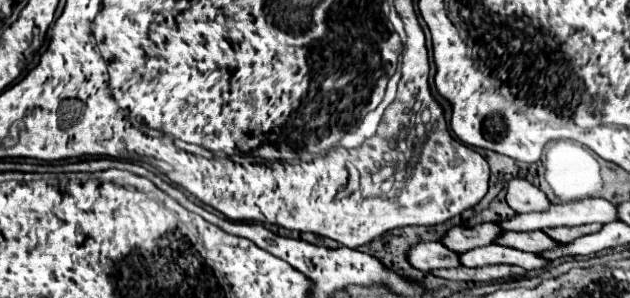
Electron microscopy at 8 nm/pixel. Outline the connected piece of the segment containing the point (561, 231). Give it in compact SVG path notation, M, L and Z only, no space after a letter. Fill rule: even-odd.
M586 224L586 226L562 226L562 228L546 228L544 232L560 242L560 244L568 244L572 240L576 240L576 236L584 236L584 234L594 234L600 230L600 224Z

